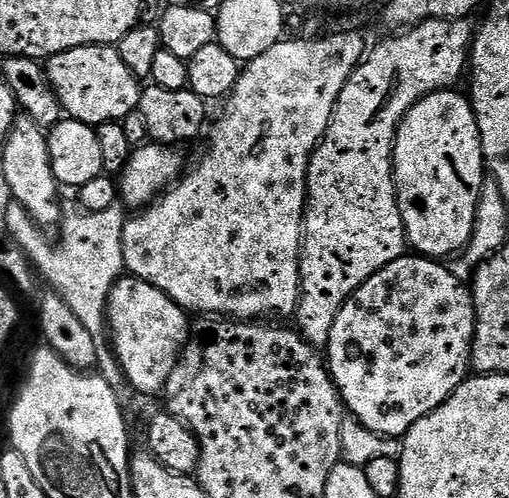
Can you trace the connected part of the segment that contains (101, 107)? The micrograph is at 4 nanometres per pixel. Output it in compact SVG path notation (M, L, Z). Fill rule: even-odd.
M84 45L48 58L49 82L59 99L62 110L72 120L91 126L108 121L124 121L141 103L142 82L123 63L116 47L111 45Z

